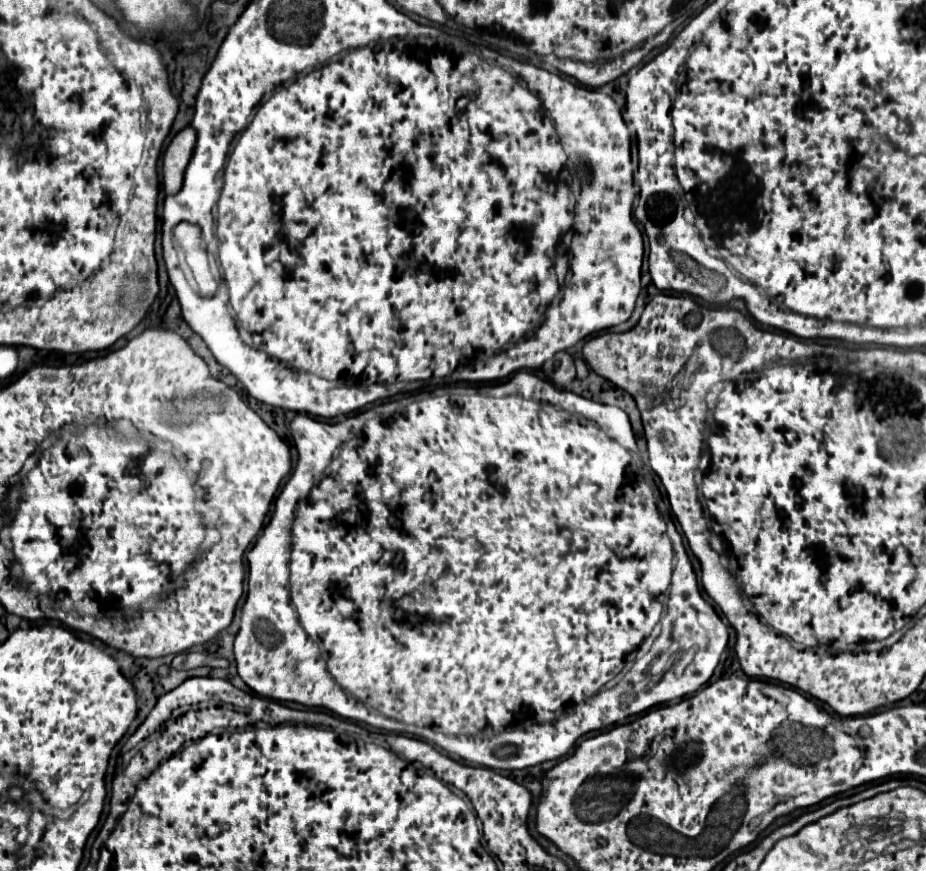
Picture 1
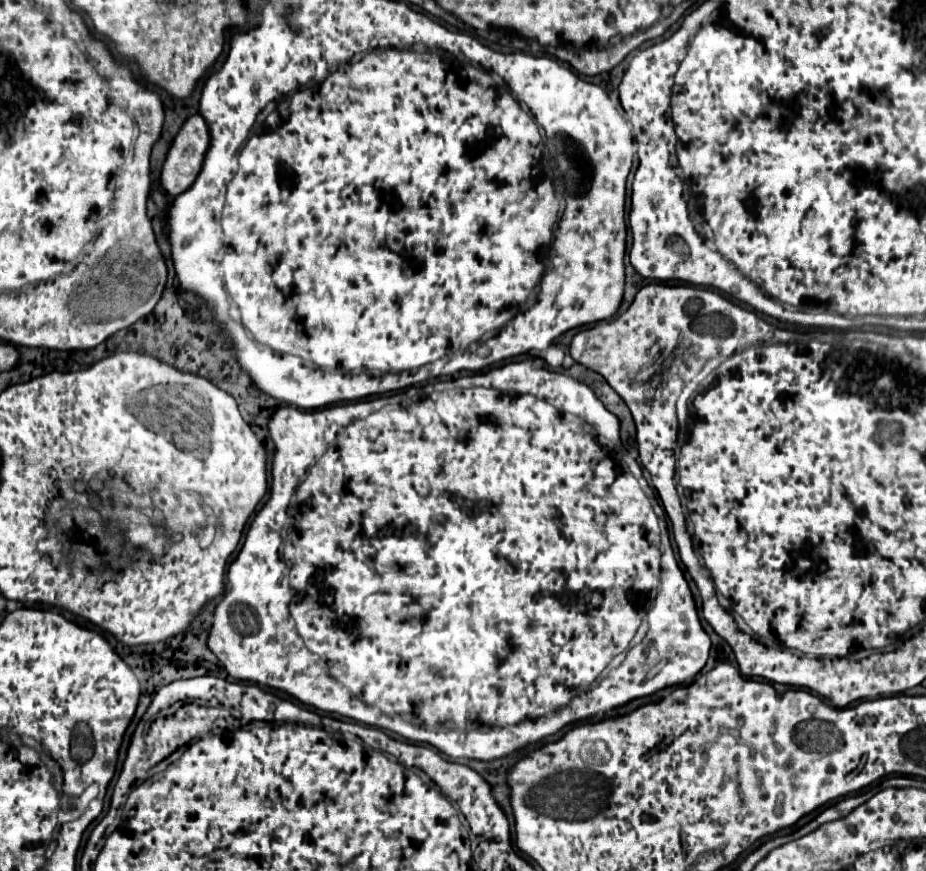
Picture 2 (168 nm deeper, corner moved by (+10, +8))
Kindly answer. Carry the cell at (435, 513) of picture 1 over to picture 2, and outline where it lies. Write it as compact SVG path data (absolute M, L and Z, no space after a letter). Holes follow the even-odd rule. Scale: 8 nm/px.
M540 358L509 361L483 373L411 386L387 398L375 397L311 411L282 406L274 412L268 426L276 446L270 500L254 516L244 546L228 568L228 592L216 606L214 626L208 638L210 650L216 654L228 676L288 692L302 704L322 712L340 714L344 718L392 730L412 742L436 746L438 752L453 761L474 758L490 762L532 746L572 722L602 716L630 700L686 682L704 668L712 642L700 624L692 592L670 546L668 530L662 530L660 574L658 516L638 480L622 460L620 438L606 438L620 436L620 420L606 410L586 384L566 374L550 372L538 364L544 362ZM330 434L338 434L338 440L322 438ZM582 464L584 470L594 470L598 464L602 464L604 470L600 474L582 472Z

